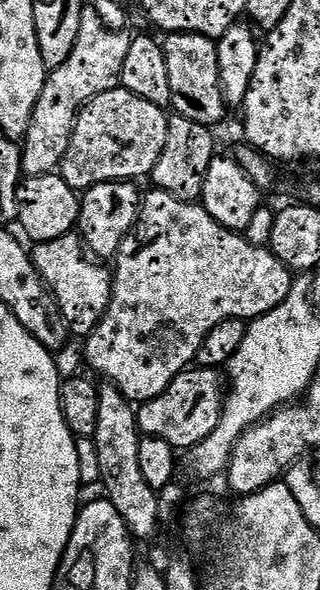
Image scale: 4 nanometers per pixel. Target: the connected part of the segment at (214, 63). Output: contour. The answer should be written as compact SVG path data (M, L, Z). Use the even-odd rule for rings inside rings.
M172 32L162 46L165 67L169 70L171 108L180 116L193 118L193 122L208 126L221 123L227 116L228 97L221 82L218 43L196 32Z

